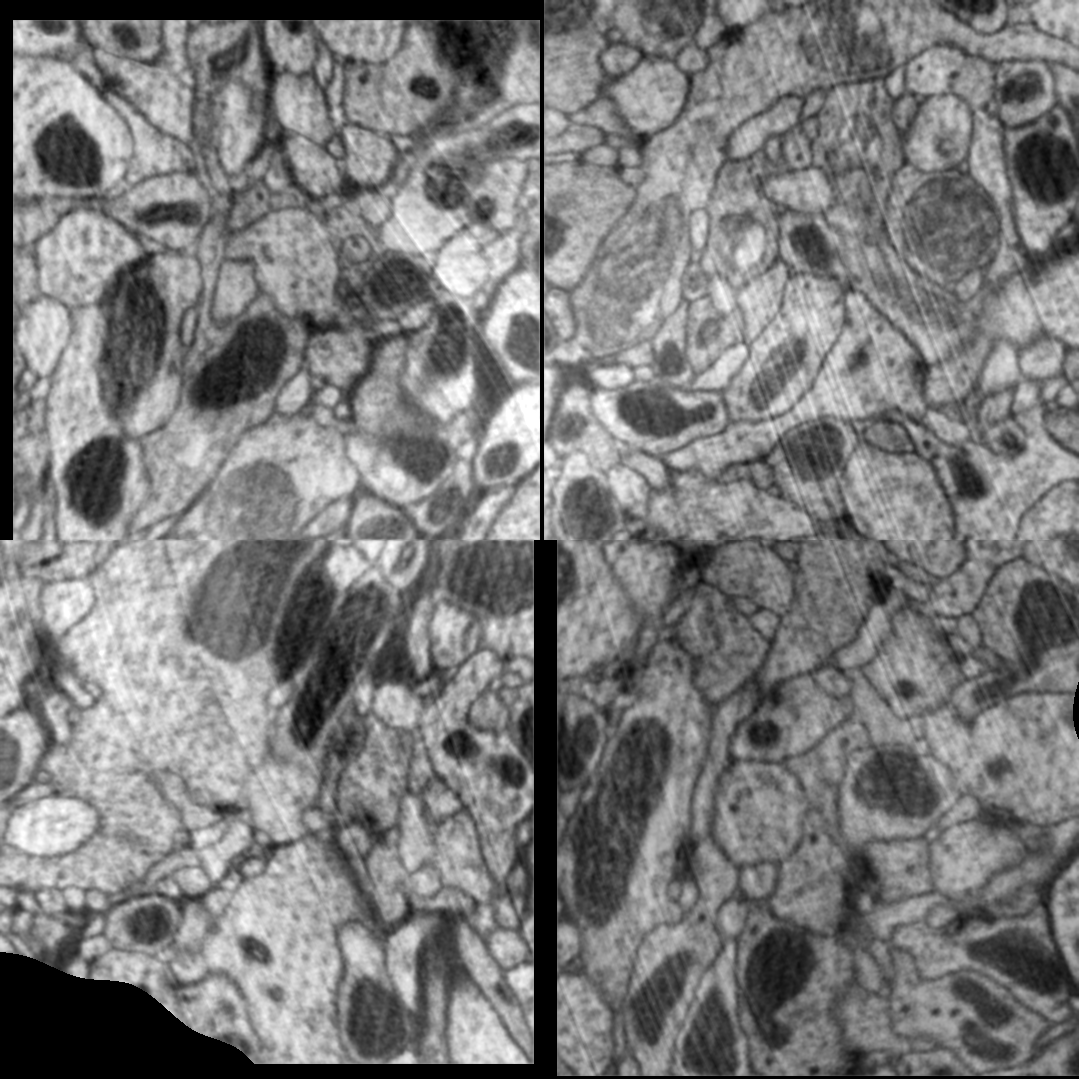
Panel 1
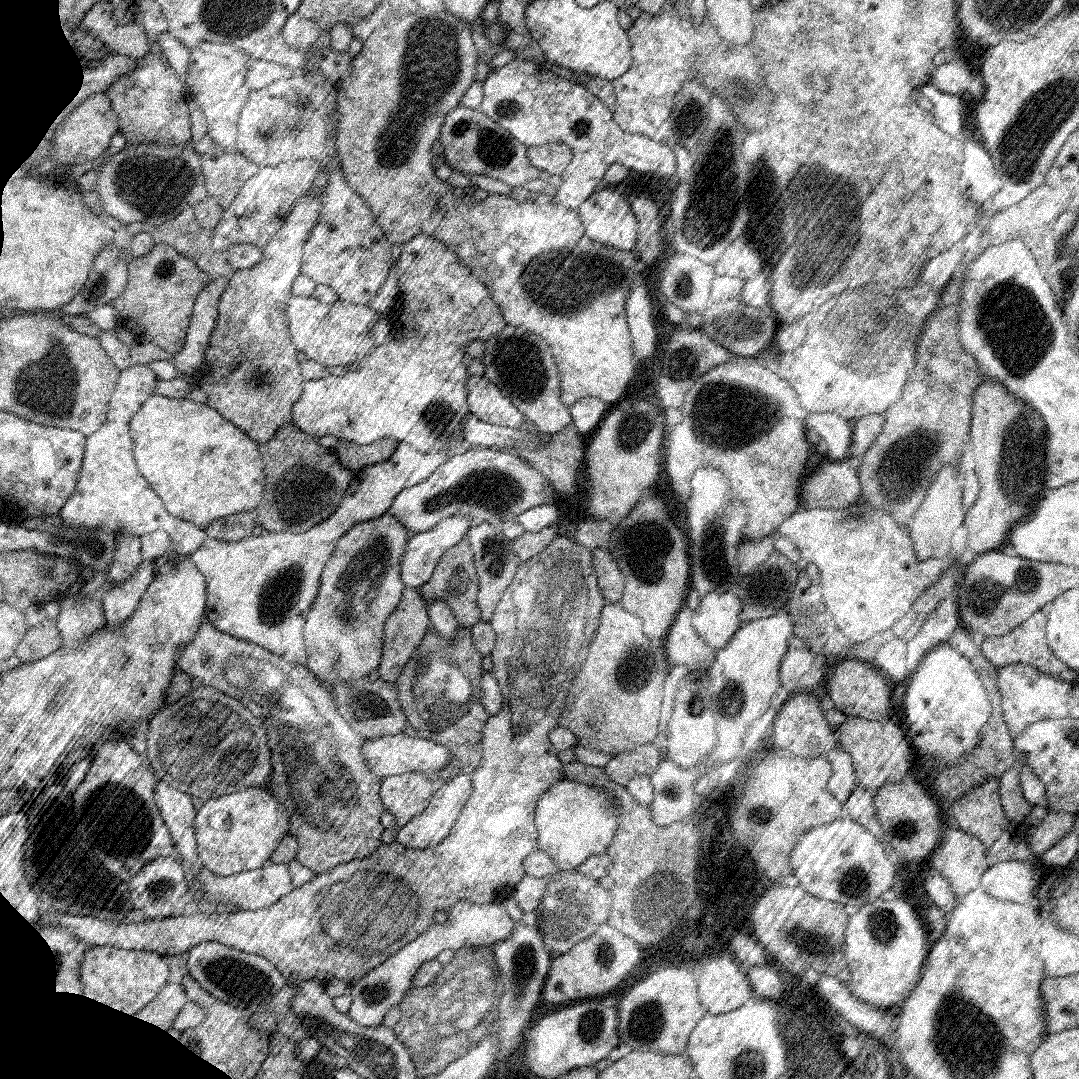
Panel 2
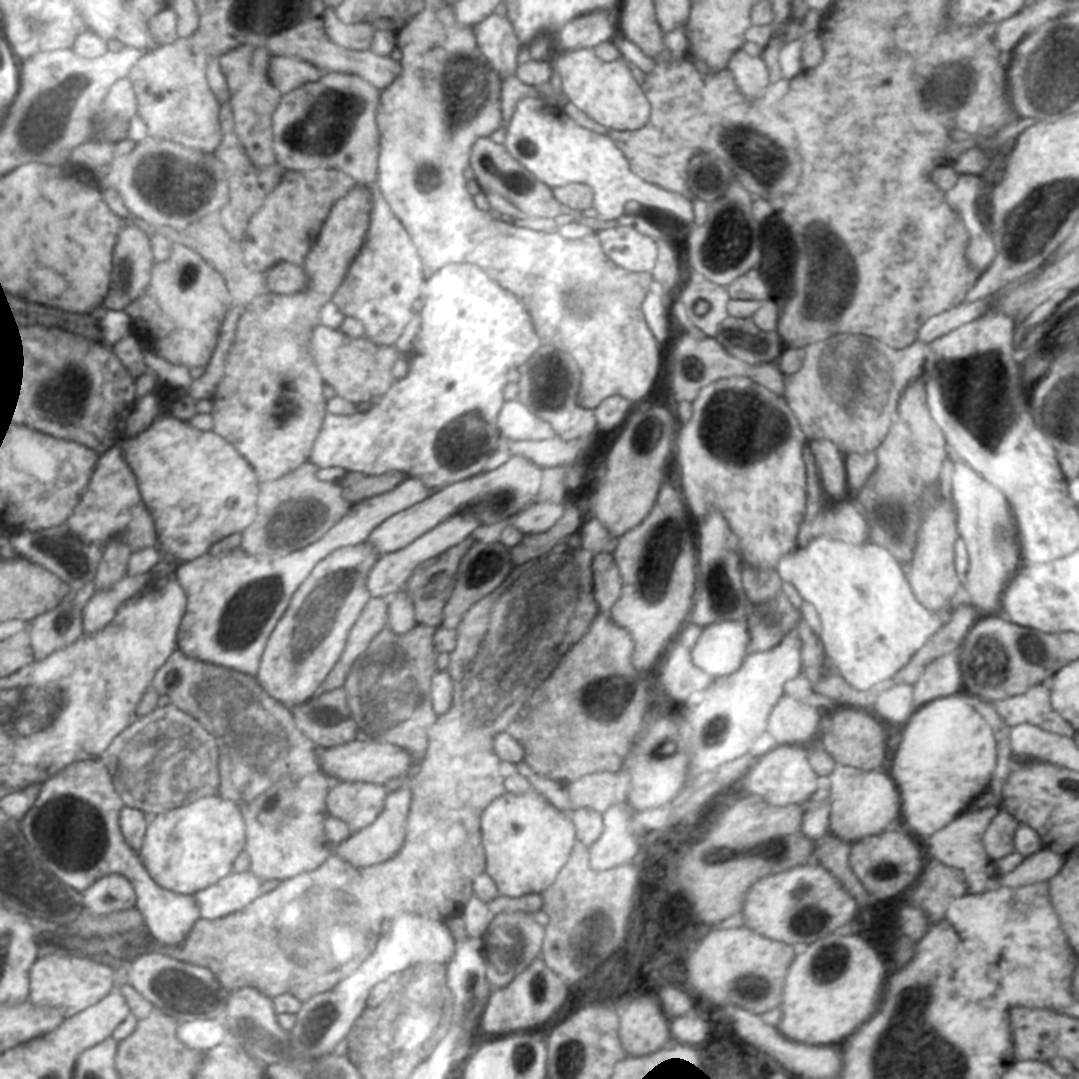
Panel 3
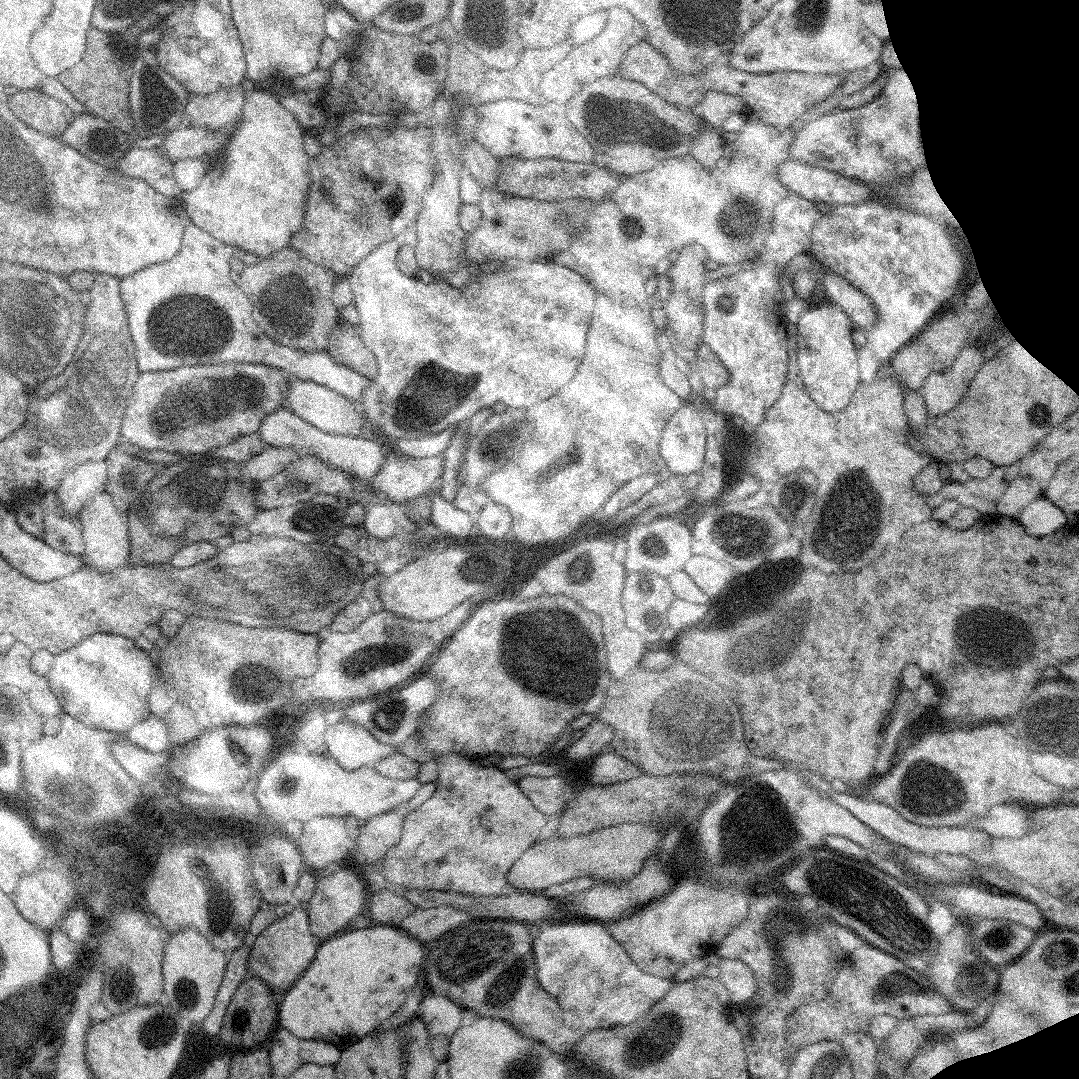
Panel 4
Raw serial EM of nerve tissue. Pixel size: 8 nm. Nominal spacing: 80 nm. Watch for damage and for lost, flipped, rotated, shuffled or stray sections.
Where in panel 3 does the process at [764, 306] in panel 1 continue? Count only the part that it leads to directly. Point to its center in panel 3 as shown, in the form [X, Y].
[370, 624]

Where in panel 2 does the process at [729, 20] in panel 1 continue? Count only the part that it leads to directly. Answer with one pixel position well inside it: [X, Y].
[482, 927]

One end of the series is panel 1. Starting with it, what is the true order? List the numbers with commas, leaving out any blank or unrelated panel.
1, 2, 3, 4

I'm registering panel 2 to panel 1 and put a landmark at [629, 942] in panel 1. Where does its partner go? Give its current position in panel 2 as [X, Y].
[394, 4]

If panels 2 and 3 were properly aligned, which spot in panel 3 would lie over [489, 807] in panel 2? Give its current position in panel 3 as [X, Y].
[435, 819]

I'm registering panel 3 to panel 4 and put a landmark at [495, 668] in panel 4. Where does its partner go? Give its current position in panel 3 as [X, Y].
[727, 474]

